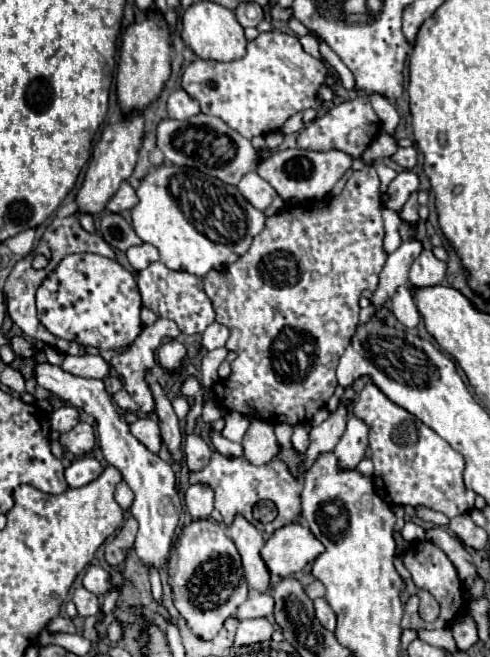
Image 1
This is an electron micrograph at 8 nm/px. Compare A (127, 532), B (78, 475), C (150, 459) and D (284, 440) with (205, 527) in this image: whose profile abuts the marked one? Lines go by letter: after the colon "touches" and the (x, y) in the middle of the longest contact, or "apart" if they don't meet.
A: apart
B: apart
C: touches (170, 553)
D: apart

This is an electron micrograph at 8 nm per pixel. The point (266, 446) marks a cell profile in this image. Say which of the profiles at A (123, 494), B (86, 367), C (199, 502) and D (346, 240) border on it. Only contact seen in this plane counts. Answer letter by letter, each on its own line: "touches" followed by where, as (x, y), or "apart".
A: apart
B: apart
C: apart
D: touches (262, 420)

